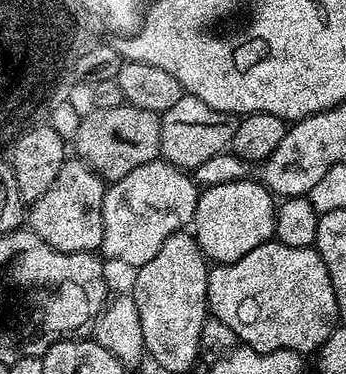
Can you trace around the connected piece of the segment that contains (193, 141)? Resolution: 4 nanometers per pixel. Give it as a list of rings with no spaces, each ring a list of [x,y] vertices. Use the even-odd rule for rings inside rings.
[[[186,94],[179,100],[179,104],[171,104],[171,108],[160,115],[160,119],[160,157],[186,172],[196,171],[197,166],[203,164],[203,160],[211,160],[211,156],[226,153],[230,149],[238,123],[234,115],[212,110],[193,94]]]

